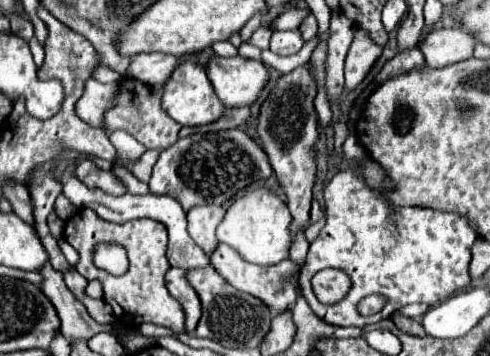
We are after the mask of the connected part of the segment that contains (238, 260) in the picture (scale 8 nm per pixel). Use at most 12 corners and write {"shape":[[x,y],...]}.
{"shape":[[220,243],[212,267],[274,315],[298,297],[302,265],[254,267]]}

